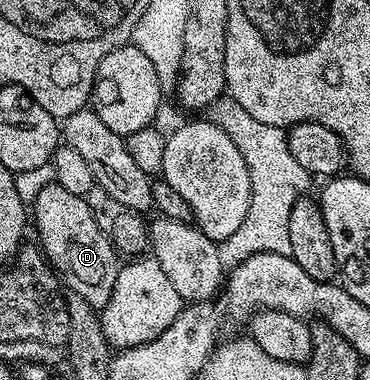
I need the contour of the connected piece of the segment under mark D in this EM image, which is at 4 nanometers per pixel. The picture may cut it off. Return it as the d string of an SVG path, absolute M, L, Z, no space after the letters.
M53 182L40 191L36 200L31 201L30 216L34 221L34 228L36 224L37 234L40 235L39 247L49 265L61 277L64 275L66 279L72 280L71 291L86 298L93 309L104 308L106 302L110 302L110 294L114 290L114 282L122 264L106 234L98 230L98 222L94 222L94 214L87 199L62 190L62 186Z

